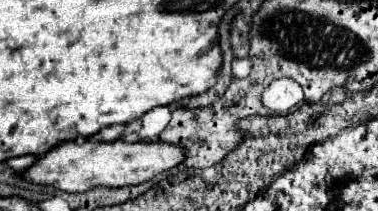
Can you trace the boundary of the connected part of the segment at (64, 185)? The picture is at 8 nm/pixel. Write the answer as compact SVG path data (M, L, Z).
M85 139L61 143L61 147L37 157L37 161L25 169L23 179L29 183L45 183L65 193L85 193L93 187L139 185L181 163L181 155L181 147L169 147L163 143L101 143Z

